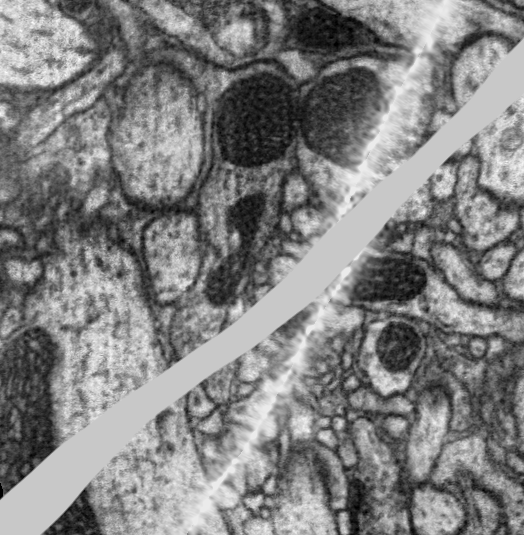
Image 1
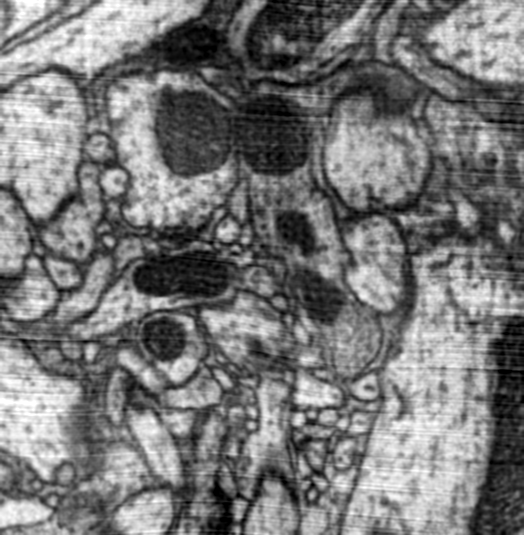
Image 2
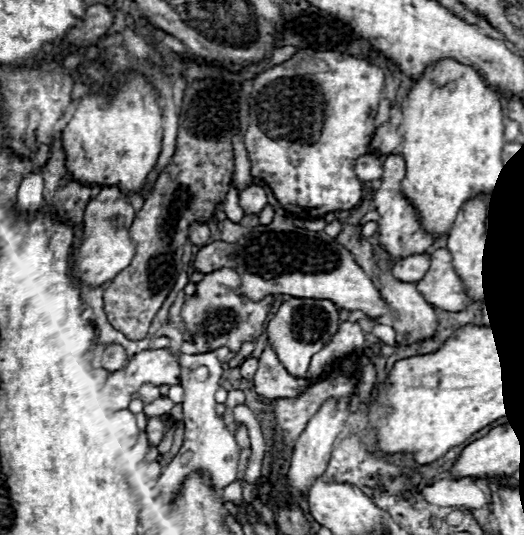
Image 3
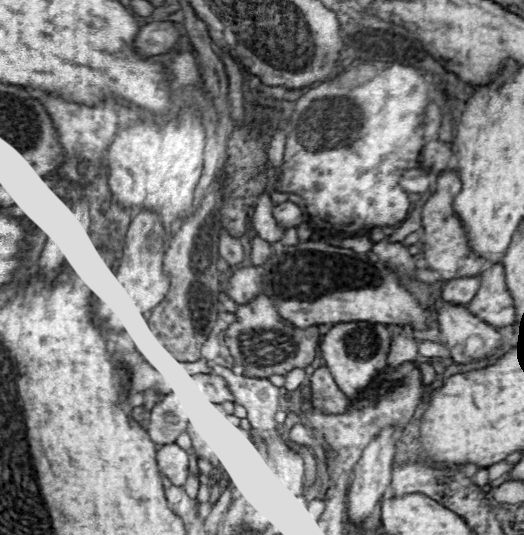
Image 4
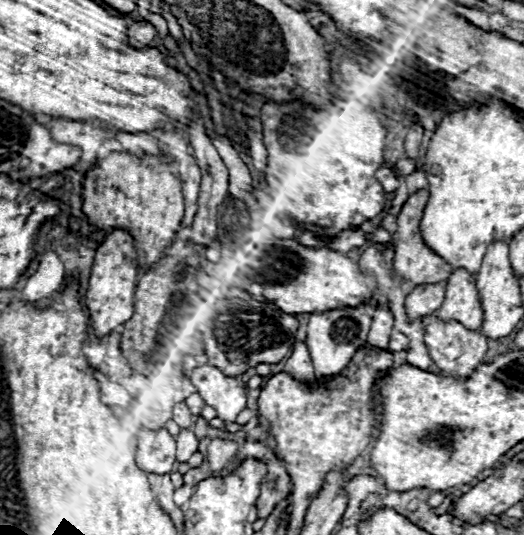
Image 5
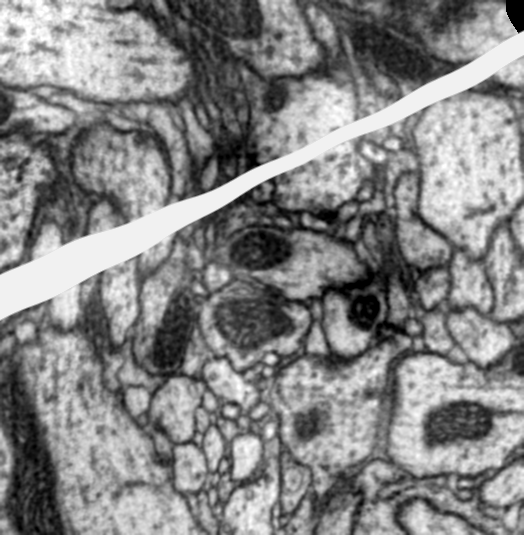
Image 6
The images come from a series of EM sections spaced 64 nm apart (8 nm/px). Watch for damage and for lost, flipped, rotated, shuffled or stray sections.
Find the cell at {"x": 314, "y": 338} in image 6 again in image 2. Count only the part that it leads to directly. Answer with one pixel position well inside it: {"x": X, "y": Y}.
{"x": 205, "y": 391}

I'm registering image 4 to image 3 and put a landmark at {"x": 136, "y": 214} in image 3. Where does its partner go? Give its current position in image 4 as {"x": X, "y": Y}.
{"x": 173, "y": 234}

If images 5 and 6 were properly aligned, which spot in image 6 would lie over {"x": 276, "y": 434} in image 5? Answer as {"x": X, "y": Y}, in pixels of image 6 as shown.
{"x": 294, "y": 426}

